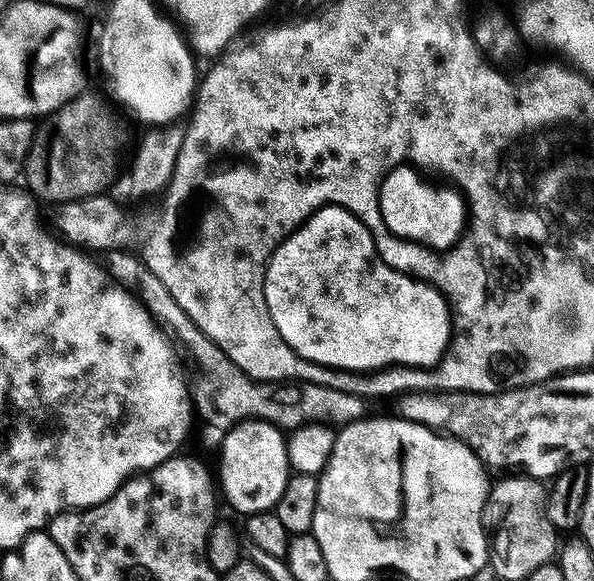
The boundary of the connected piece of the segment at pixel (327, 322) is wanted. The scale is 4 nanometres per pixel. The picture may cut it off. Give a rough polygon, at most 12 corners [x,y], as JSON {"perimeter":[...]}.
{"perimeter":[[317,210],[265,269],[300,358],[429,370],[439,289],[391,269],[361,218]]}

